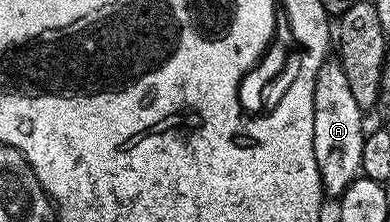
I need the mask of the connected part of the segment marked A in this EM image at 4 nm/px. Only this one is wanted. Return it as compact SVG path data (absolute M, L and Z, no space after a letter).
M337 60L324 62L315 77L313 108L315 109L313 112L313 154L317 156L317 168L321 172L323 193L327 196L331 194L338 196L343 194L345 188L349 188L349 184L353 184L353 180L361 174L365 111L353 97L343 66Z

